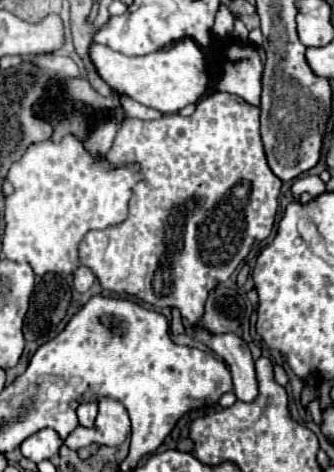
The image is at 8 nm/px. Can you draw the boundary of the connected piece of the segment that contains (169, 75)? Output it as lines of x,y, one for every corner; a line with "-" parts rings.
185,38
171,48
145,54
145,56
125,56
121,52
111,50
103,44
93,44
89,48
89,56
97,74
121,96
129,96
135,102
157,108
163,114
177,114
181,108
195,104
207,88
207,70
205,70
205,56
201,46

